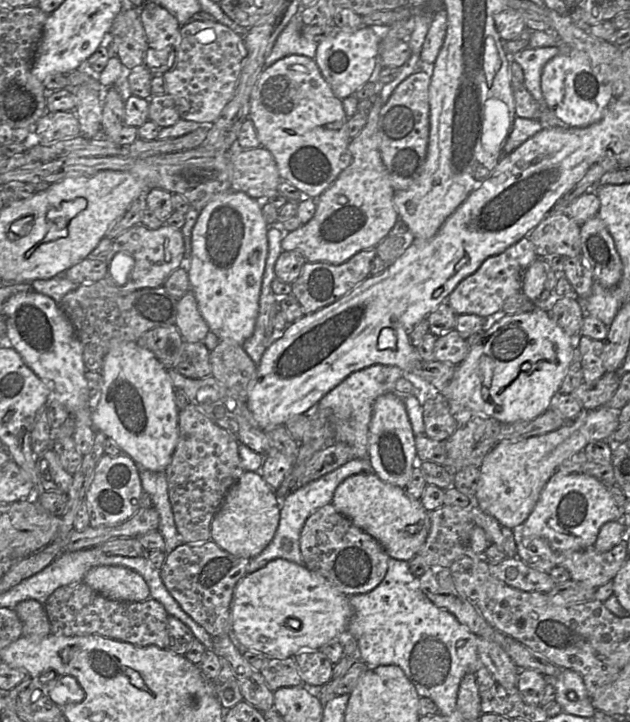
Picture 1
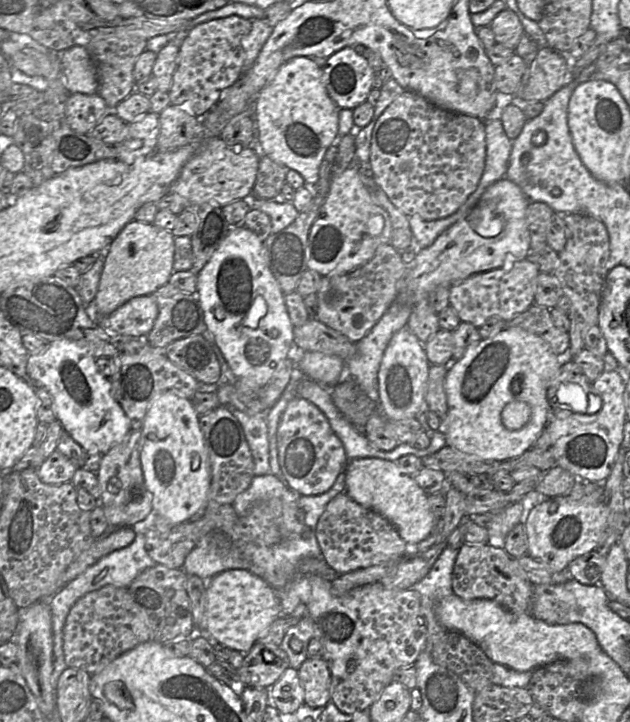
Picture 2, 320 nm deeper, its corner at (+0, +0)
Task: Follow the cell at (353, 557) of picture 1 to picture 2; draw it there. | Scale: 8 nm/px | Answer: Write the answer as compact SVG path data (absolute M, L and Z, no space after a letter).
M345 491L326 506L316 527L316 537L323 559L339 575L388 561L399 561L407 552L407 543L386 518L361 506Z

